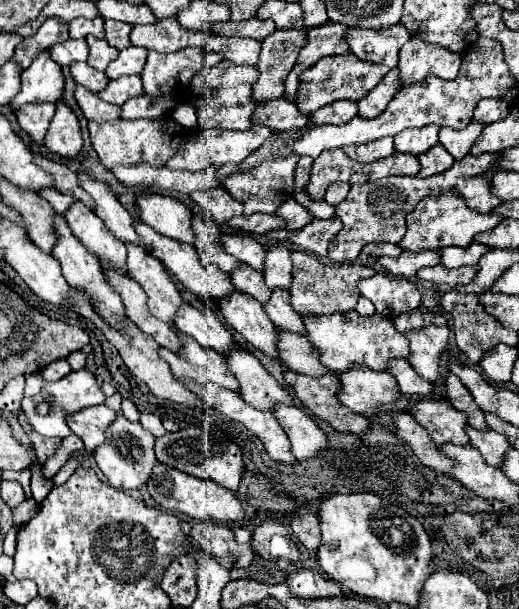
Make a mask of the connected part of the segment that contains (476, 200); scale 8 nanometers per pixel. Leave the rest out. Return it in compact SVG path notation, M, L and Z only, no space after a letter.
M466 177L456 181L456 189L466 197L466 203L470 209L480 211L480 213L488 213L494 211L500 205L500 197L496 197L492 193L492 179L488 177Z

